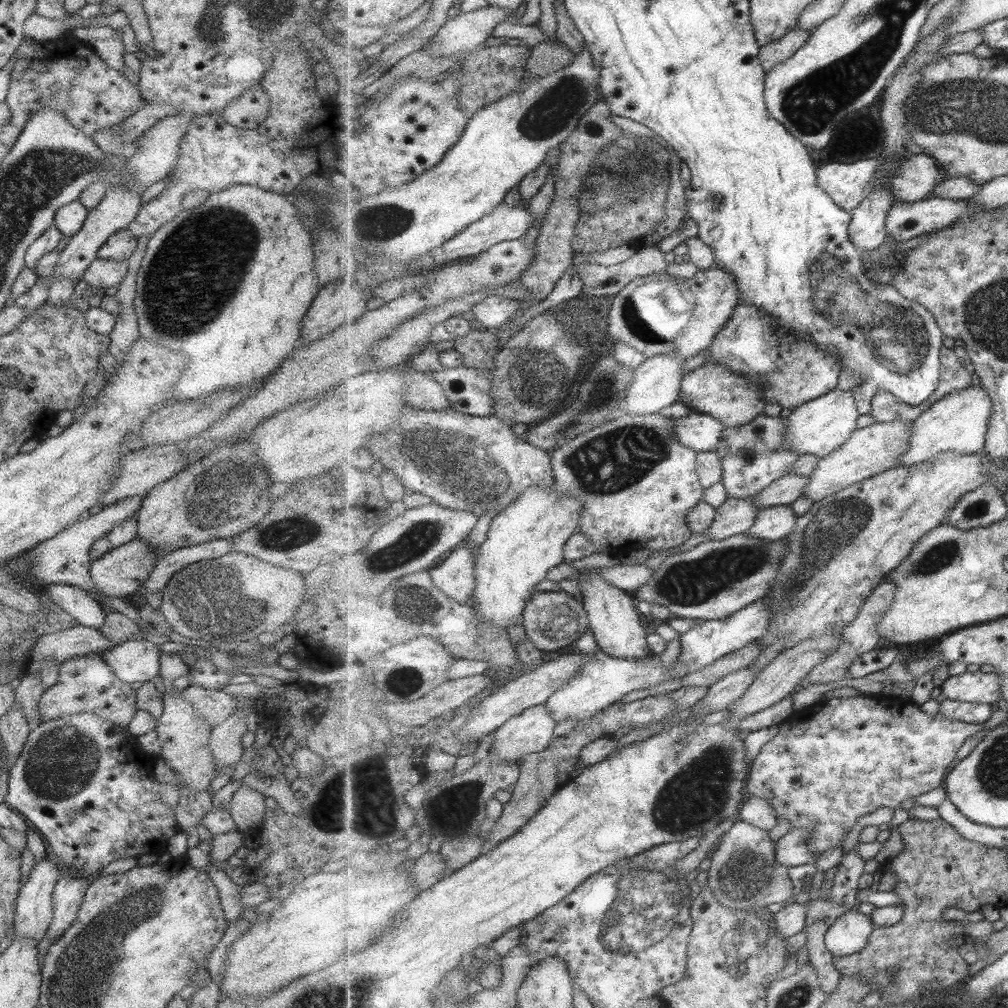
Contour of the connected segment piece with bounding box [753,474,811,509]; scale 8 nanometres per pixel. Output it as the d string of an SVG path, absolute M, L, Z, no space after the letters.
M796 474L784 476L774 482L772 487L766 488L763 492L754 495L753 498L756 500L756 506L762 509L790 506L806 494L806 488L810 482L811 476L804 477Z

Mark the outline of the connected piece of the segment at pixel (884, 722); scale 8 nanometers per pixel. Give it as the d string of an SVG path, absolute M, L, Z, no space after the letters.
M858 694L856 697L836 697L825 701L819 700L815 705L795 712L781 724L780 734L766 744L752 763L747 793L749 797L770 800L770 804L774 806L775 814L779 820L786 819L791 823L790 831L805 829L805 832L809 833L809 846L815 855L815 859L811 863L817 864L826 852L843 846L844 840L850 836L850 831L856 828L860 818L864 818L864 816L868 816L868 814L873 812L875 813L882 806L891 806L894 809L900 808L910 798L915 799L917 796L922 796L932 792L932 790L936 790L936 788L946 786L947 778L952 771L952 764L956 762L962 746L968 742L970 736L974 736L974 734L978 734L978 732L984 729L982 724L970 724L952 719L952 717L948 717L941 712L937 715L930 715L924 711L922 705L902 702L900 697L894 697L892 700L882 700L882 712L880 712L880 698L872 698L872 694Z

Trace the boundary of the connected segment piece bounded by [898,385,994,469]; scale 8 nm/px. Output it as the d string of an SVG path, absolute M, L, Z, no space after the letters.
M981 385L970 389L952 392L946 399L932 406L919 420L914 422L910 449L902 455L898 467L912 469L926 462L934 463L940 454L958 452L958 454L976 454L987 447L990 422L994 411L992 398L988 390Z

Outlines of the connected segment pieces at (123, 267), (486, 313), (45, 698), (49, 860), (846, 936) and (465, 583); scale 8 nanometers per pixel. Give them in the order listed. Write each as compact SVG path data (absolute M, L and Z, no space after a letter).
M97 257L90 263L90 266L84 272L84 280L87 284L98 286L98 288L110 288L118 286L120 281L128 273L127 260L101 259Z
M492 295L474 307L474 313L483 326L488 329L500 329L506 326L510 319L516 318L522 304L519 300L502 295Z
M97 652L88 653L62 662L58 680L56 684L52 684L44 691L38 704L38 711L42 715L42 722L64 716L64 714L94 712L104 720L127 727L139 709L136 706L136 692L137 690L134 690L130 683L118 678L114 669L101 655Z
M47 852L46 857L42 861L36 862L30 872L28 882L21 887L17 896L14 930L16 932L15 938L26 936L26 938L32 938L36 944L39 944L49 929L49 924L54 916L53 893L57 881L61 878L62 868L56 864L54 858Z
M854 908L842 915L829 930L828 949L838 958L863 952L877 928L872 915Z
M463 545L430 571L440 590L444 590L450 598L456 598L462 604L471 605L478 587L476 563L473 549Z

